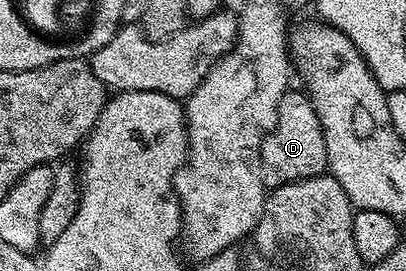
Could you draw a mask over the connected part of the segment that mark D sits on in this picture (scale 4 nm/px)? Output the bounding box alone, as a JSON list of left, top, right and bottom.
[262,91,328,191]

